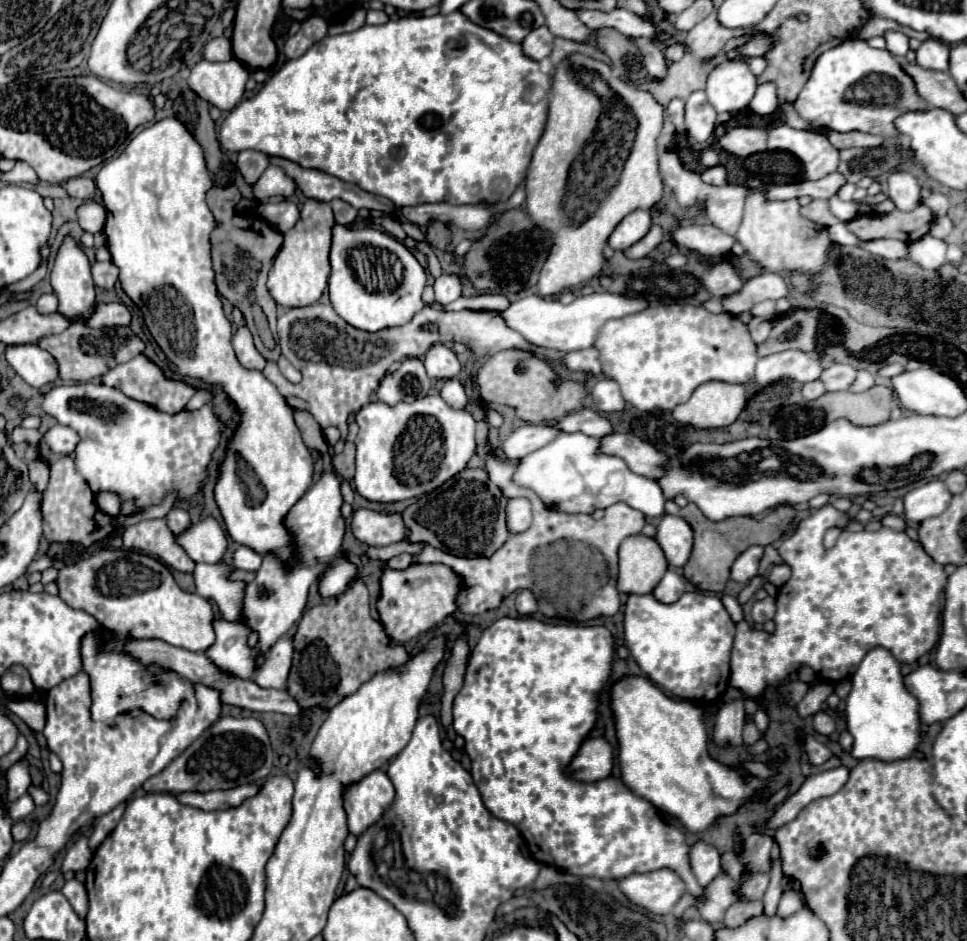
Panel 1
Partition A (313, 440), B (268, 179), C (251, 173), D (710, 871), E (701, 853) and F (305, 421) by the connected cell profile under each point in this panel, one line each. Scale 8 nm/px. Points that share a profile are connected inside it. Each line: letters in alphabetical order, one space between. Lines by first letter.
A F
B
C
D E

